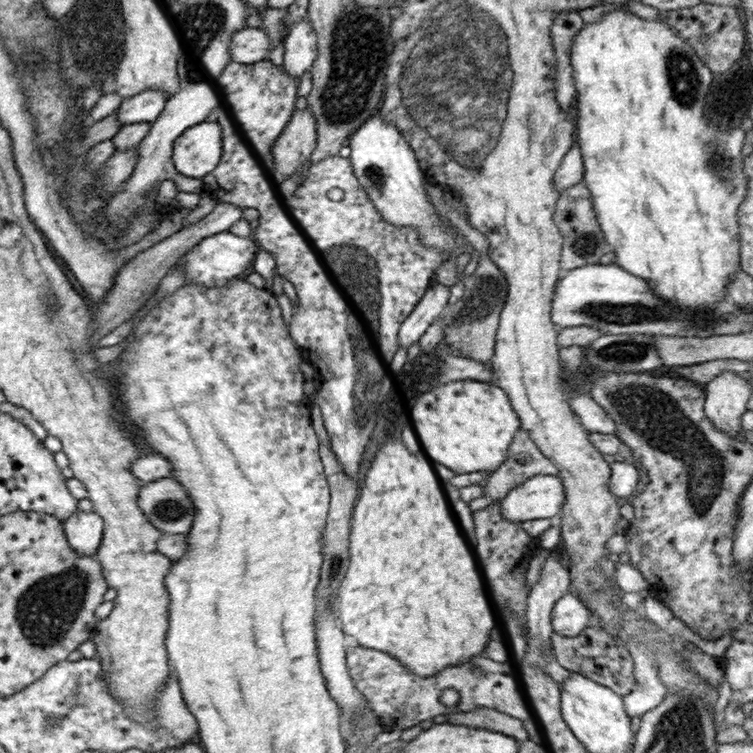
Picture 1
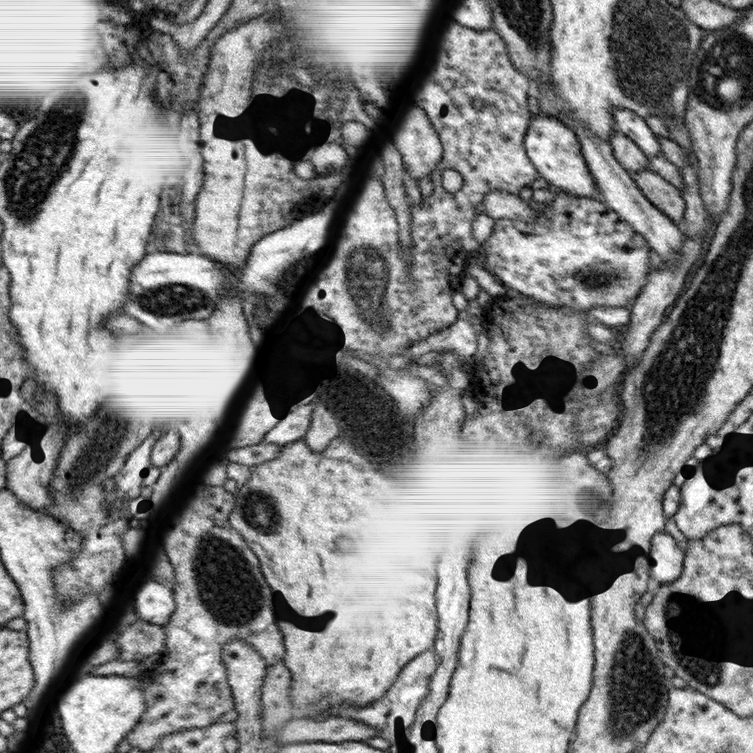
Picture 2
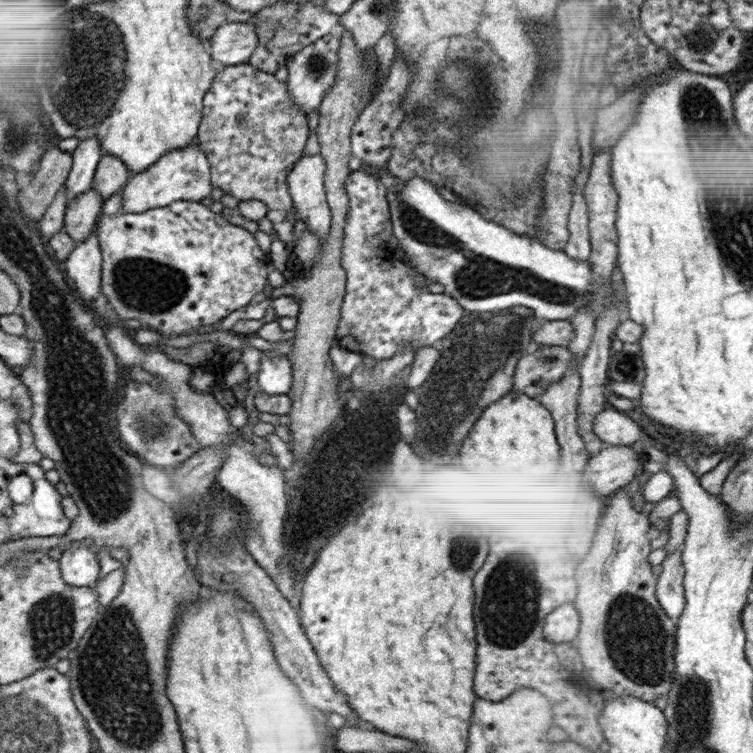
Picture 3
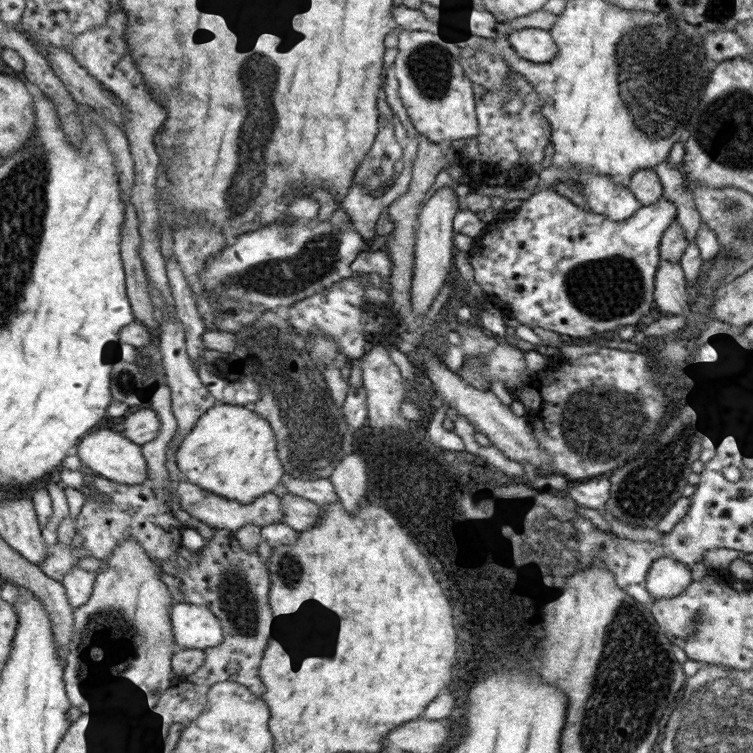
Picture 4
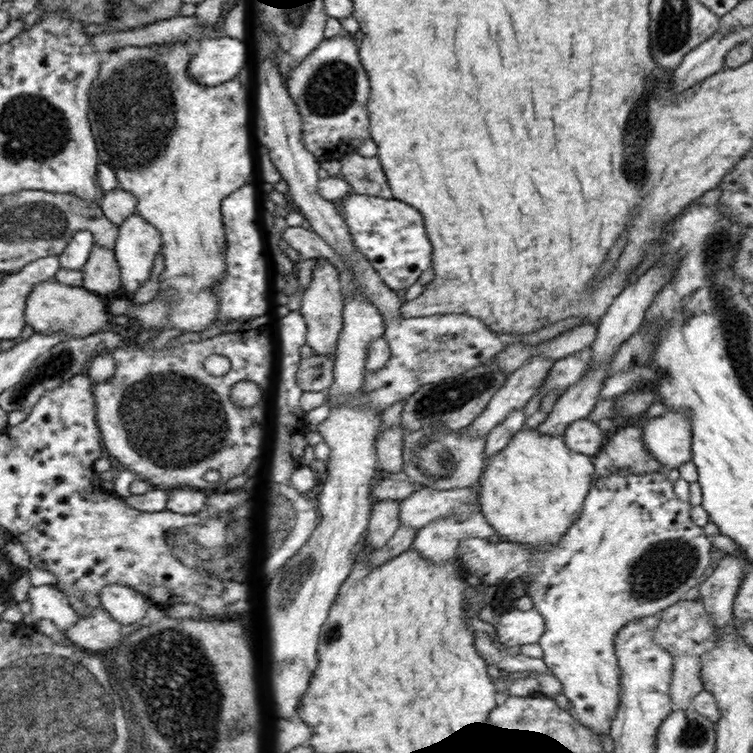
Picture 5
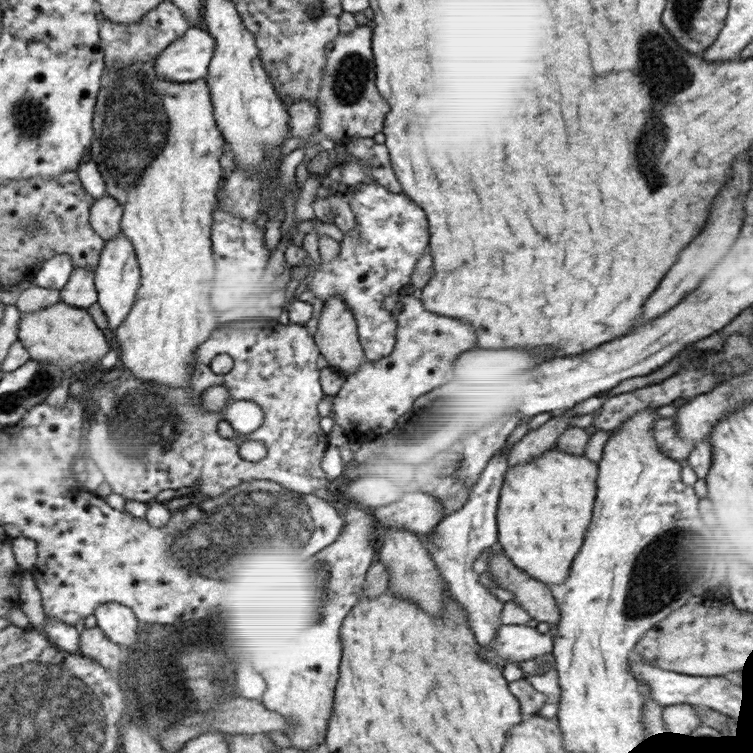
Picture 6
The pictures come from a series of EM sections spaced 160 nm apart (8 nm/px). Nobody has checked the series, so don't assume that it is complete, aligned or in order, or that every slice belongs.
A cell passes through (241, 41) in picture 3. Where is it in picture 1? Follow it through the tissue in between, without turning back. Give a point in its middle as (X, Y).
(251, 45)

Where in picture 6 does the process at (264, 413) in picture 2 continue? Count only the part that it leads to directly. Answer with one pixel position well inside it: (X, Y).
(545, 507)

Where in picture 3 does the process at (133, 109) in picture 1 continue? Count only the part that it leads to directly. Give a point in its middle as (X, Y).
(85, 159)

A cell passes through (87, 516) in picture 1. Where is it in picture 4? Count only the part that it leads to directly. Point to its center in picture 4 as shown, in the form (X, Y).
(666, 578)

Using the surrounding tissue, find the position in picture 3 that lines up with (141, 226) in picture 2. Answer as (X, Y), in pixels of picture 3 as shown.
(623, 230)

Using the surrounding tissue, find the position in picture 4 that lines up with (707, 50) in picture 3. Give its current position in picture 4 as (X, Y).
(45, 50)

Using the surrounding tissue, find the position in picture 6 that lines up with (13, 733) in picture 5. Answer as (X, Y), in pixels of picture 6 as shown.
(6, 741)

